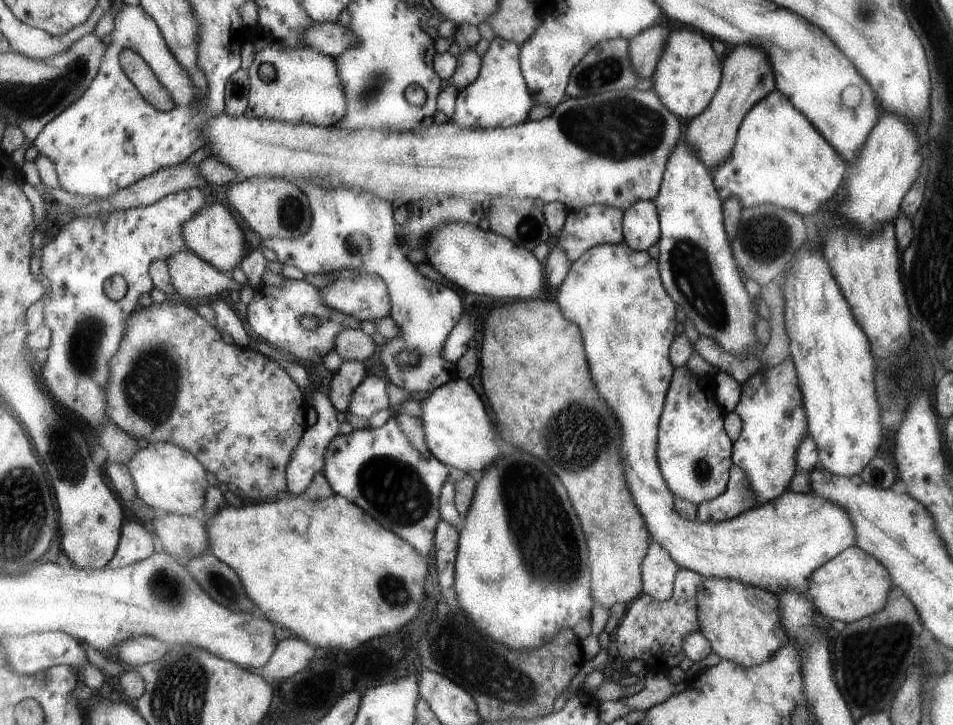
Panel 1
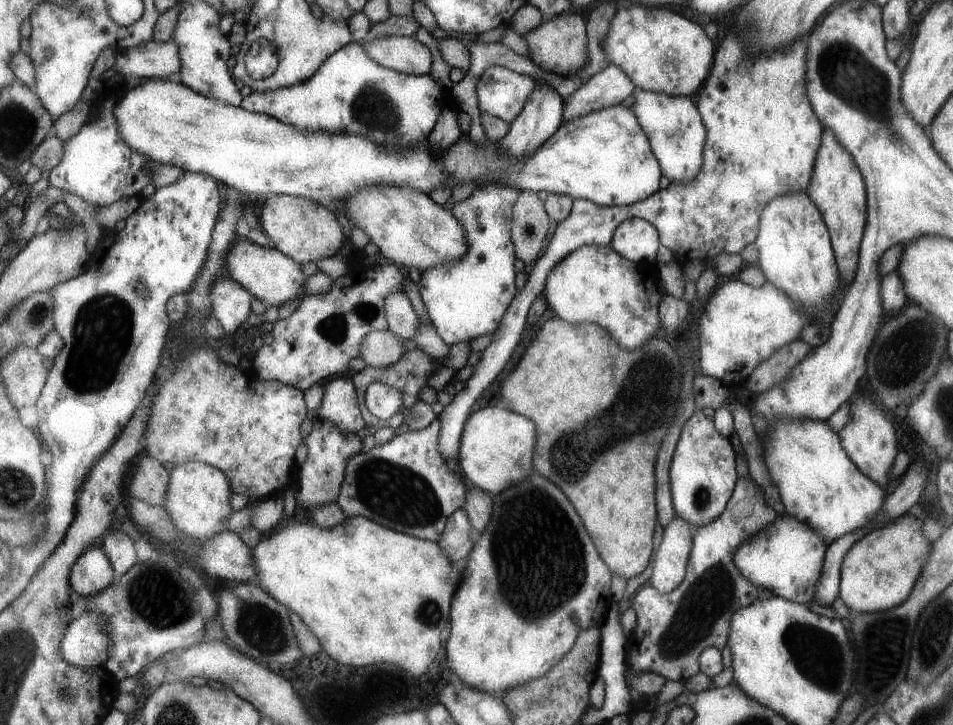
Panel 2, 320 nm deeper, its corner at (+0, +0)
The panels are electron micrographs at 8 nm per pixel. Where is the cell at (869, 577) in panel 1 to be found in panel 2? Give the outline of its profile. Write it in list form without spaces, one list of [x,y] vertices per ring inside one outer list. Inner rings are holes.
[[[913,511],[871,529],[847,550],[840,564],[838,596],[855,612],[882,613],[899,606],[909,596],[930,556],[931,545]]]

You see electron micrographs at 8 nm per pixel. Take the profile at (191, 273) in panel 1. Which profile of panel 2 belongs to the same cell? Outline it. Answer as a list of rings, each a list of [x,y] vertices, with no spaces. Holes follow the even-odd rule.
[[[221,276],[212,290],[214,315],[233,335],[246,328],[247,318],[253,310],[253,295],[240,282],[230,276]]]

